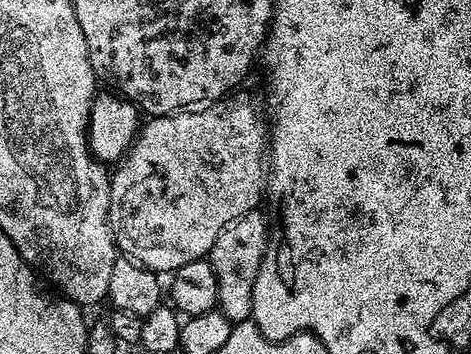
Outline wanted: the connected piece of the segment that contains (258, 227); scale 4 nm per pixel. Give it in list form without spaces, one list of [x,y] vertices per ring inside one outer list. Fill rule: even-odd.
[[[255,211],[245,213],[231,223],[210,249],[208,260],[218,280],[218,305],[223,316],[231,323],[251,320],[252,289],[260,271],[260,263],[266,254],[267,244],[266,217],[262,211]]]

